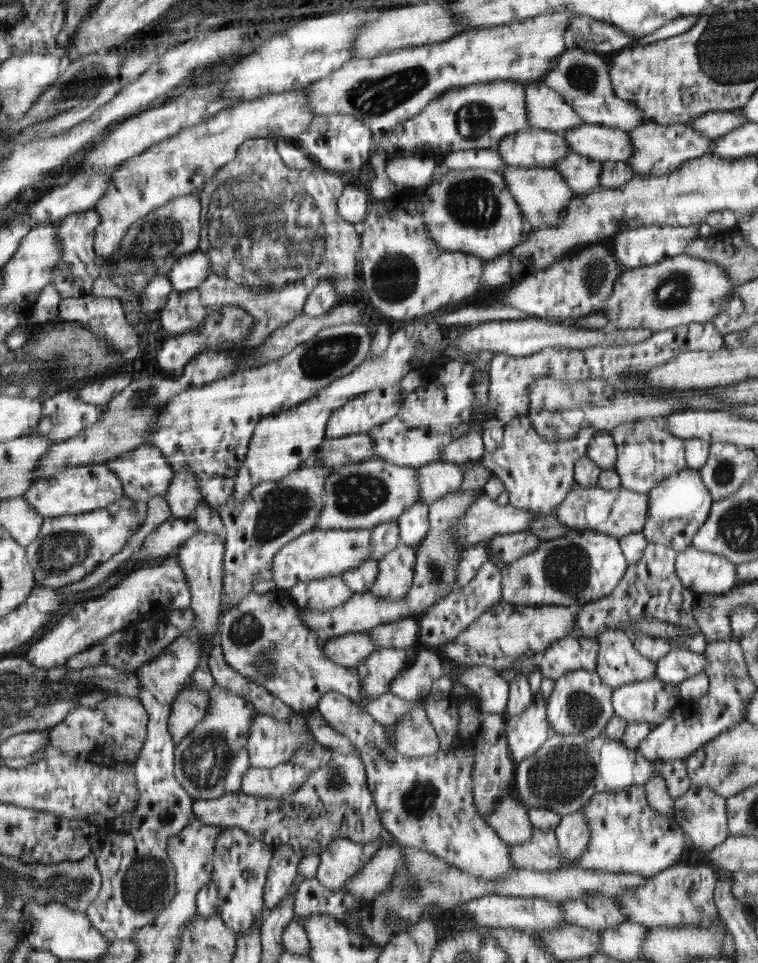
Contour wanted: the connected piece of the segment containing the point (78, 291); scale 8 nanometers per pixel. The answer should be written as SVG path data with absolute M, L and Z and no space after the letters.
M88 209L80 213L70 213L57 222L55 231L59 239L59 265L55 267L55 275L51 285L58 290L60 299L70 299L88 296L94 281L100 276L100 270L95 264L95 229L100 224L100 216L96 210Z

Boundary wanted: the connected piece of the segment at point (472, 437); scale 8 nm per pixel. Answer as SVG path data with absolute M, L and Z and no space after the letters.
M482 424L471 426L465 436L444 447L444 452L441 453L439 460L452 462L452 464L466 464L468 461L480 460L485 450L481 436Z

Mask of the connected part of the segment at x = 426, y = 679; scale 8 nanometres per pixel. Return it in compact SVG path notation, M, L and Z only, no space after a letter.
M422 650L412 666L408 666L392 681L390 692L402 700L416 701L429 693L432 684L440 676L442 658L434 650Z

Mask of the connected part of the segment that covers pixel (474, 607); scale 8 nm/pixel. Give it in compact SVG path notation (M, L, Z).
M486 561L472 580L462 588L452 589L450 594L440 601L432 603L426 612L418 618L420 643L441 646L452 642L470 623L478 619L492 605L502 602L502 572L493 561Z

